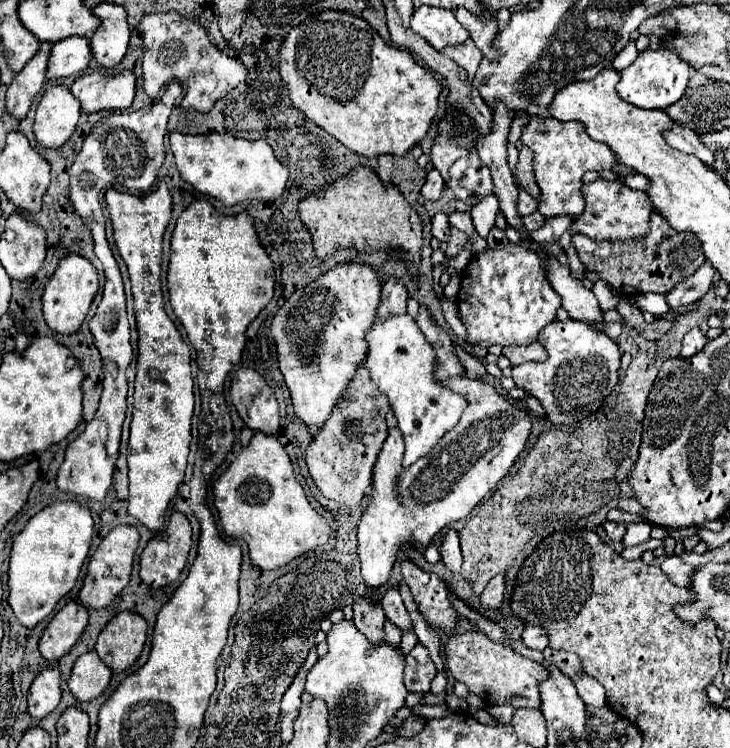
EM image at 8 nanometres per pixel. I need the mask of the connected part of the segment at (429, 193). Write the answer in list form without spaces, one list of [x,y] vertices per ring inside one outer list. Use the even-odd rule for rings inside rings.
[[[430,169],[428,179],[426,179],[426,183],[422,185],[422,189],[420,189],[420,195],[424,195],[424,197],[430,199],[430,201],[436,201],[436,199],[440,199],[442,189],[444,189],[444,179],[440,177],[440,171]]]

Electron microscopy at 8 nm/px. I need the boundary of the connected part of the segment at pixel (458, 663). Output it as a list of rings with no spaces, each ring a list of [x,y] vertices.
[[[468,631],[462,635],[450,637],[446,643],[446,659],[448,667],[456,681],[466,683],[470,693],[476,693],[484,699],[486,705],[512,705],[526,709],[540,709],[542,699],[538,685],[548,679],[548,671],[544,665],[518,655],[512,647],[490,641],[484,633]]]

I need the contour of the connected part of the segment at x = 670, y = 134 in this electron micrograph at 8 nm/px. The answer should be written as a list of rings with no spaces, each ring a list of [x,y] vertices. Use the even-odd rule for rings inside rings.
[[[674,123],[674,127],[664,133],[664,139],[666,139],[666,143],[670,147],[674,147],[678,151],[690,151],[694,157],[698,157],[706,165],[714,163],[712,153],[700,143],[698,135],[692,129],[688,129],[688,127],[680,125],[680,123]]]

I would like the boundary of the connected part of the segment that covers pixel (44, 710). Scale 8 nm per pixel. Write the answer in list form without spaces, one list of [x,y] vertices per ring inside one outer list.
[[[46,667],[36,675],[28,691],[28,713],[34,719],[44,719],[48,713],[56,709],[60,697],[62,697],[60,671]]]

